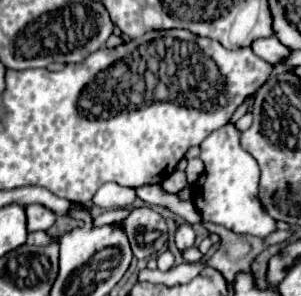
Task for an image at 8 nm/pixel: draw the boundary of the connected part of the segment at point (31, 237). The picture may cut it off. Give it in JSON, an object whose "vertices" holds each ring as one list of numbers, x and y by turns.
{"vertices":[[36,231,36,233,28,233,28,245,50,245,52,241,60,241,58,237,50,237,46,231]]}

